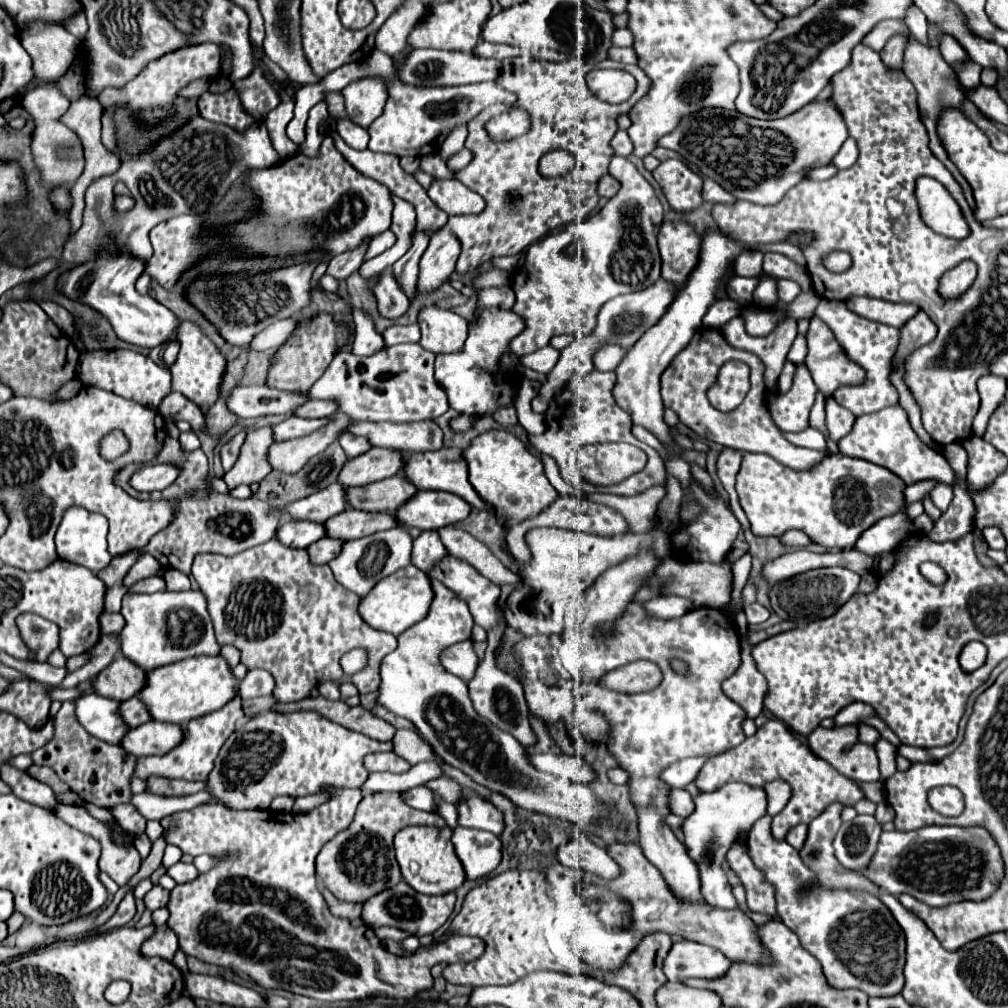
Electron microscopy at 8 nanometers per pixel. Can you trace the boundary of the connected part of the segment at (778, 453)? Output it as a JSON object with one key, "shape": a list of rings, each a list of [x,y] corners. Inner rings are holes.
{"shape":[[[699,328],[699,332],[691,338],[691,342],[685,346],[685,350],[673,358],[673,362],[667,366],[667,370],[661,376],[663,404],[665,404],[665,408],[675,410],[679,420],[685,426],[689,426],[701,438],[707,438],[707,440],[713,440],[721,446],[737,448],[737,450],[743,450],[743,452],[769,454],[769,456],[773,456],[775,460],[779,460],[781,464],[789,466],[789,468],[809,470],[815,464],[819,464],[827,456],[827,452],[797,448],[797,446],[793,446],[791,442],[787,442],[783,438],[783,434],[777,430],[777,426],[775,426],[775,422],[769,414],[769,408],[765,406],[763,372],[765,372],[763,362],[751,352],[731,348],[725,342],[721,330],[717,330],[717,328]],[[729,360],[741,360],[751,368],[753,386],[751,386],[751,398],[745,398],[741,408],[737,408],[735,412],[725,414],[725,412],[715,410],[709,404],[707,390],[715,384],[719,369]]]}

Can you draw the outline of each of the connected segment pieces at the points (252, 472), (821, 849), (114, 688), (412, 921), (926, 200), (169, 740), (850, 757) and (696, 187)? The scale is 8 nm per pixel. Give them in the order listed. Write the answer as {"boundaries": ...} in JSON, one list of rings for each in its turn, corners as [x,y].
{"boundaries":[[[[263,426],[247,434],[235,466],[223,476],[229,490],[241,484],[251,484],[253,480],[261,482],[271,472],[267,462],[267,450],[271,444],[271,426]]],[[[833,802],[809,824],[809,836],[801,850],[801,858],[805,860],[805,864],[809,864],[809,868],[813,868],[813,872],[817,872],[817,880],[821,884],[825,884],[825,888],[837,888],[837,886],[839,888],[861,888],[861,890],[873,892],[877,896],[879,888],[873,888],[873,884],[869,884],[869,880],[861,880],[861,876],[857,876],[855,872],[847,872],[833,854],[833,836],[837,834],[839,826],[841,826],[841,810],[843,808],[845,808],[843,804]]],[[[119,654],[105,670],[99,672],[93,686],[95,693],[123,702],[139,694],[139,690],[145,686],[145,676],[145,670]]],[[[401,880],[393,888],[387,888],[385,892],[379,892],[379,894],[371,896],[369,900],[365,900],[361,918],[371,928],[397,926],[415,936],[423,936],[423,934],[433,934],[439,926],[443,926],[447,922],[447,918],[451,916],[453,906],[455,906],[455,892],[447,892],[441,896],[425,896],[425,894],[415,892],[409,884],[405,884]]],[[[923,176],[917,180],[915,194],[919,200],[921,218],[933,232],[947,238],[965,238],[969,234],[961,208],[941,182]]],[[[151,720],[149,724],[141,724],[129,730],[121,746],[139,758],[141,756],[163,756],[169,750],[173,750],[177,744],[181,744],[183,738],[185,738],[183,726]]],[[[818,726],[807,736],[807,740],[811,752],[841,774],[861,782],[881,780],[875,748],[869,748],[867,744],[857,744],[857,728],[827,729]]],[[[668,159],[661,162],[659,168],[653,172],[653,176],[675,211],[686,212],[702,205],[703,180],[681,159]]]]}

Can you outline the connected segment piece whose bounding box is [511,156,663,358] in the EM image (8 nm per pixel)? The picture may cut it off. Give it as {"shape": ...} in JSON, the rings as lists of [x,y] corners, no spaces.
{"shape":[[[615,156],[609,174],[621,184],[613,200],[595,216],[573,222],[527,248],[527,280],[521,280],[521,270],[513,276],[513,290],[517,294],[513,312],[523,316],[527,324],[511,342],[511,352],[515,356],[521,358],[547,346],[557,334],[591,334],[599,308],[605,302],[619,294],[649,288],[659,280],[661,258],[657,250],[657,232],[663,222],[663,206],[653,186],[627,158]]]}

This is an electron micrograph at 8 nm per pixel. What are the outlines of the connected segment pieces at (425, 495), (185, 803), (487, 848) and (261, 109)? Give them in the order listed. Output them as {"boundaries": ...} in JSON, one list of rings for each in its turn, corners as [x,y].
{"boundaries":[[[[419,490],[397,510],[395,516],[403,526],[415,526],[419,530],[439,530],[443,526],[465,520],[469,512],[471,506],[451,492]]],[[[201,790],[201,792],[193,794],[193,796],[181,796],[181,798],[177,798],[177,796],[167,798],[167,796],[157,796],[157,794],[145,792],[145,794],[135,794],[133,800],[131,800],[131,804],[147,820],[163,820],[169,814],[189,810],[189,808],[195,808],[195,806],[205,804],[205,802],[211,802],[211,796],[205,790]]],[[[457,826],[453,844],[469,880],[487,876],[501,862],[501,840],[487,830]]],[[[253,46],[251,50],[253,50],[253,58],[255,58],[255,68],[247,78],[235,80],[233,88],[239,94],[243,110],[261,122],[261,120],[265,120],[269,110],[273,110],[275,106],[281,104],[281,98],[279,98],[279,90],[275,90],[275,86],[265,78],[263,70],[259,66],[259,60],[263,58],[263,48]]]]}

